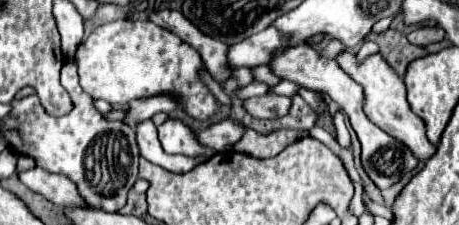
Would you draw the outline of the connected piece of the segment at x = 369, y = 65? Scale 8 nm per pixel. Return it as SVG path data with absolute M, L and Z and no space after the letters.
M343 51L343 53L337 55L337 63L363 87L363 91L365 91L363 111L365 111L365 115L369 115L369 119L375 125L379 125L383 131L387 131L389 135L393 135L395 139L405 143L417 155L417 159L421 159L421 161L429 159L429 155L435 153L437 147L429 143L429 139L425 135L425 123L411 111L411 107L407 103L407 97L405 97L407 93L405 93L403 79L389 67L389 63L379 53L373 53L367 59L357 61L355 53Z

